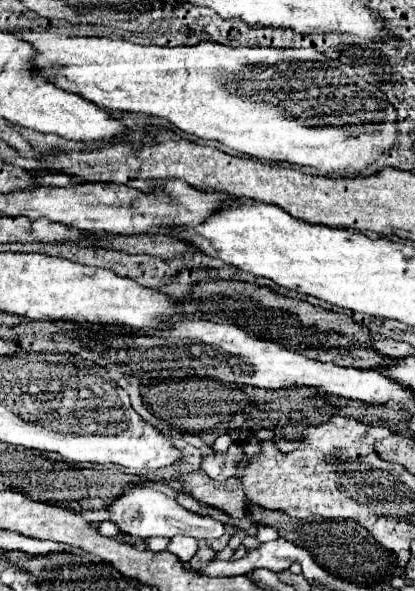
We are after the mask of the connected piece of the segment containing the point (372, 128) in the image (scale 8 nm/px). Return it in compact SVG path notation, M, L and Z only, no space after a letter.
M18 32L36 50L32 68L58 88L78 94L106 110L144 112L166 118L180 130L204 140L216 140L228 148L258 160L290 162L320 172L364 168L390 150L396 140L394 120L366 124L306 124L298 116L286 116L274 104L258 104L238 92L246 68L258 68L254 60L266 60L266 48L232 48L214 42L196 46L140 46L128 40L86 38L50 32Z

